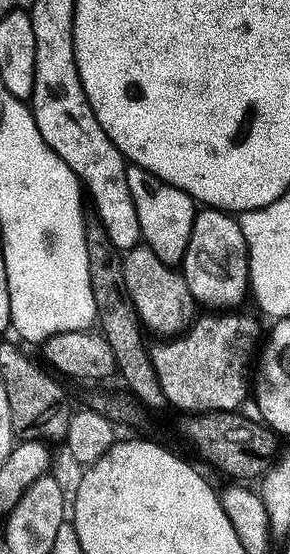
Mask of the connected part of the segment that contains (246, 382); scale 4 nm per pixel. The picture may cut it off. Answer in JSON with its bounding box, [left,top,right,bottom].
[150,313,261,415]

